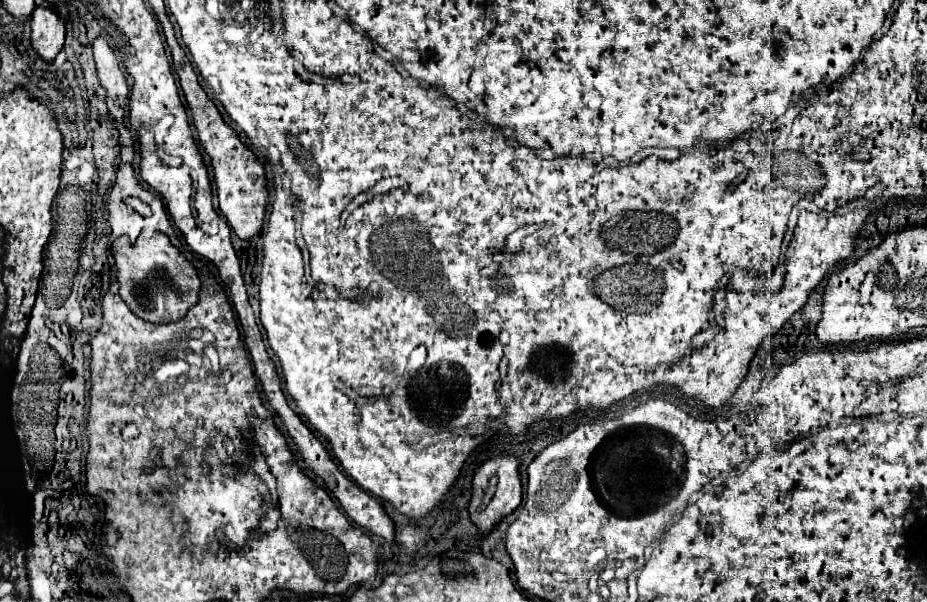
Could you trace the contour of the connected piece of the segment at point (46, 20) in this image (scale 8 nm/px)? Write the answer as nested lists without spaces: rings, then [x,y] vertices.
[[[43,2],[31,14],[31,46],[43,62],[53,62],[63,48],[63,40],[63,20],[53,10],[47,10],[47,4]]]

